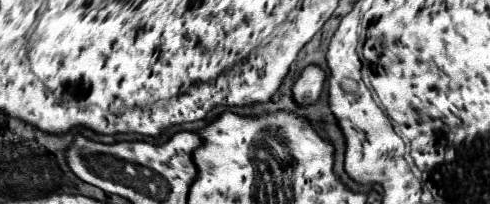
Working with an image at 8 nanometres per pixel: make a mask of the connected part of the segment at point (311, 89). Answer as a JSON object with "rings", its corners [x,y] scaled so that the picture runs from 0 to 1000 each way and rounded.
{"rings":[[[647,324],[622,333],[598,422],[598,490],[610,520],[635,520],[639,500],[647,500],[659,441],[659,402],[663,402],[659,343],[651,343]]]}

